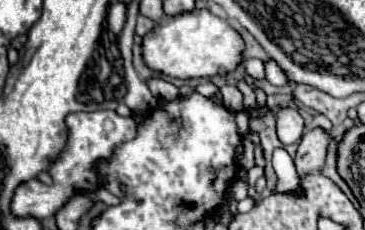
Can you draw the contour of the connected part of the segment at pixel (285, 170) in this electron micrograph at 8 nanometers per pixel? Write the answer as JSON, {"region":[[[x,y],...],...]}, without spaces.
{"region":[[[277,149],[273,153],[273,167],[279,177],[273,193],[287,193],[287,191],[299,191],[299,175],[295,171],[295,165],[291,157],[285,153],[285,149]]]}

